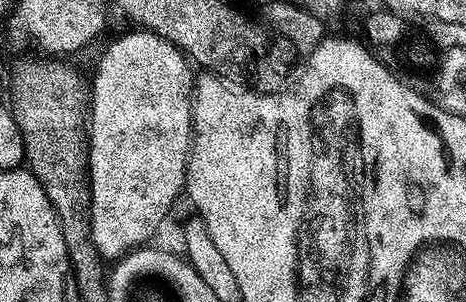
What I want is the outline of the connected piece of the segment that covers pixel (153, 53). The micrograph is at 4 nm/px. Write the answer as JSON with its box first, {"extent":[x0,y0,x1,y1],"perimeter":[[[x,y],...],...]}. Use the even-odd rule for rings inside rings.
{"extent":[88,28,197,259],"perimeter":[[[136,28],[134,30],[135,33],[123,33],[119,38],[116,39],[115,42],[112,43],[111,46],[108,47],[107,50],[104,51],[103,54],[99,57],[99,66],[95,69],[95,82],[90,82],[89,85],[89,142],[90,142],[90,153],[88,155],[88,163],[90,165],[90,186],[91,186],[91,201],[92,201],[92,209],[91,209],[91,219],[92,219],[92,239],[93,243],[96,245],[97,251],[104,259],[118,259],[123,256],[124,253],[128,253],[131,250],[143,247],[148,244],[147,241],[151,236],[154,235],[155,232],[158,231],[159,228],[163,225],[163,220],[166,219],[167,216],[171,213],[171,208],[175,205],[175,200],[178,197],[181,197],[181,194],[184,192],[186,183],[187,183],[187,156],[191,153],[191,138],[193,136],[193,126],[191,123],[191,106],[193,104],[193,94],[195,91],[195,82],[197,80],[196,74],[191,74],[191,69],[193,70],[192,62],[188,57],[185,56],[181,50],[179,50],[176,45],[173,43],[169,43],[165,39],[161,39],[161,35],[157,35],[156,33],[148,33],[146,29]]]}

